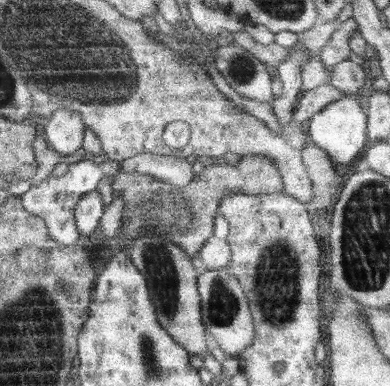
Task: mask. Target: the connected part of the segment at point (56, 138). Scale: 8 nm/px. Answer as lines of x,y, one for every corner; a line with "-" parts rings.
68,109
56,110
52,117
45,121
45,139
55,151
73,156
76,151
84,147
86,128
83,116
79,112

